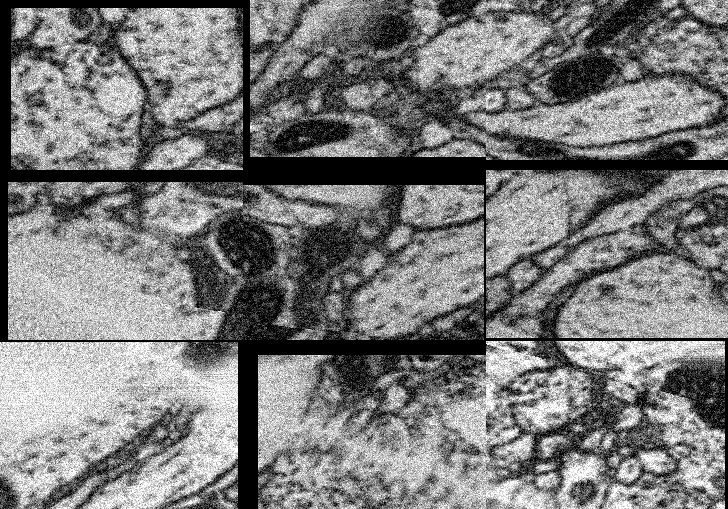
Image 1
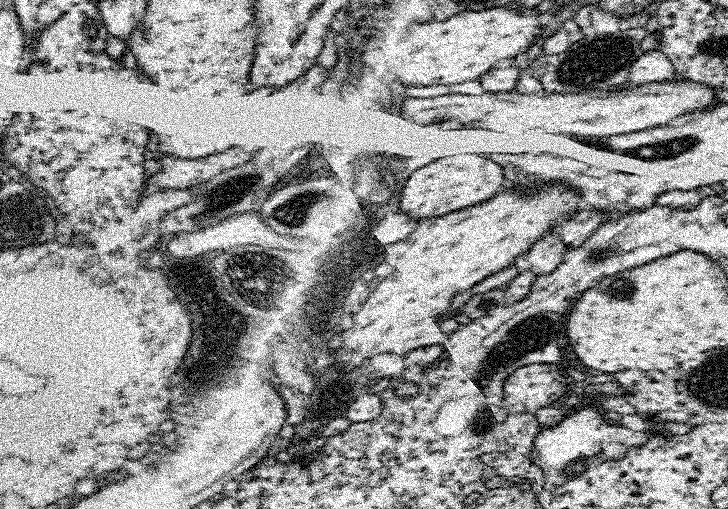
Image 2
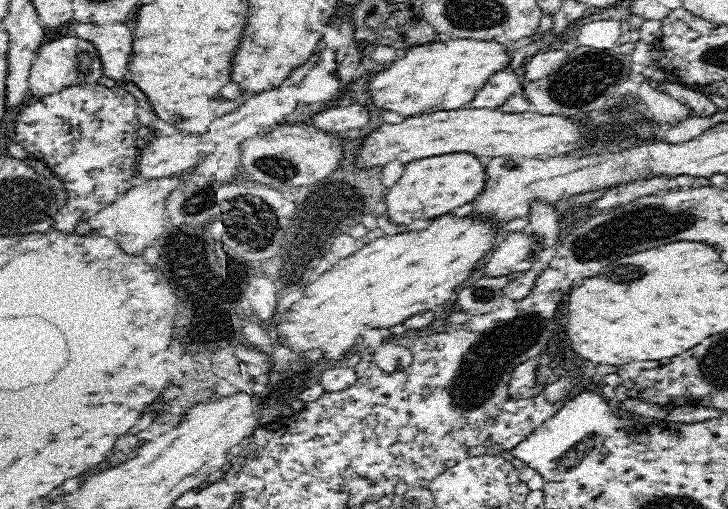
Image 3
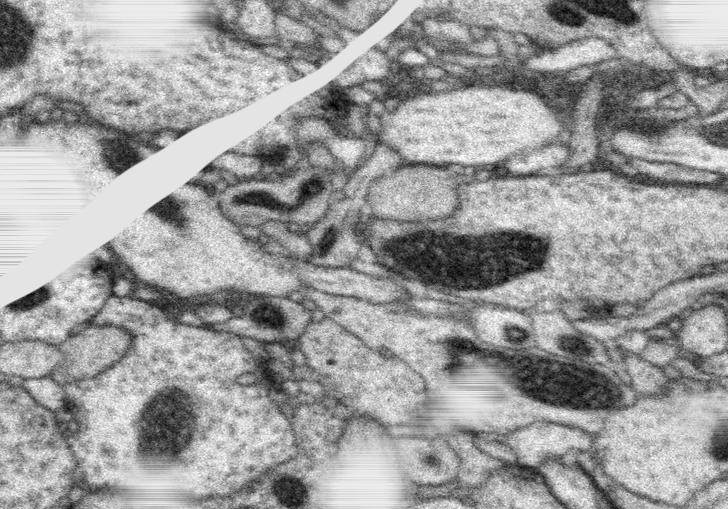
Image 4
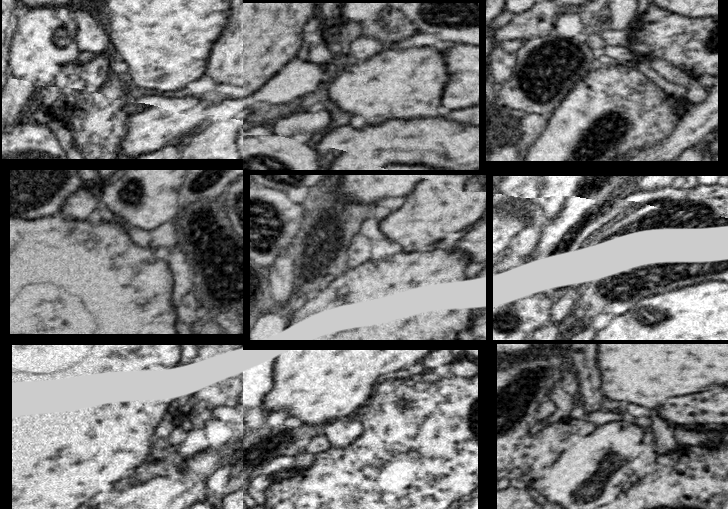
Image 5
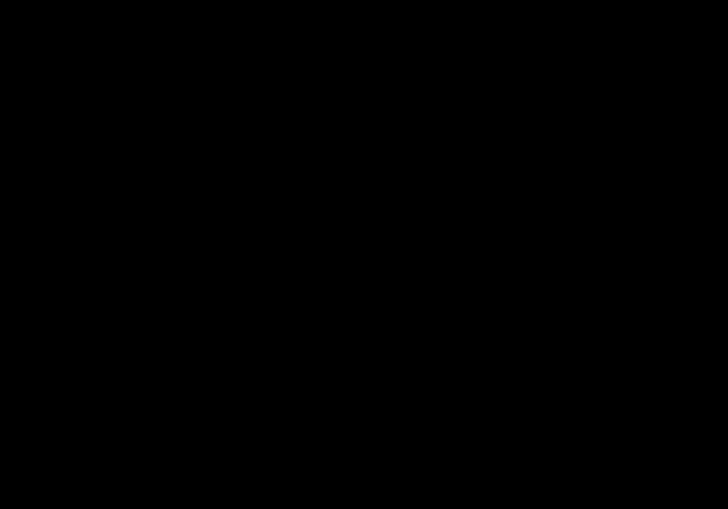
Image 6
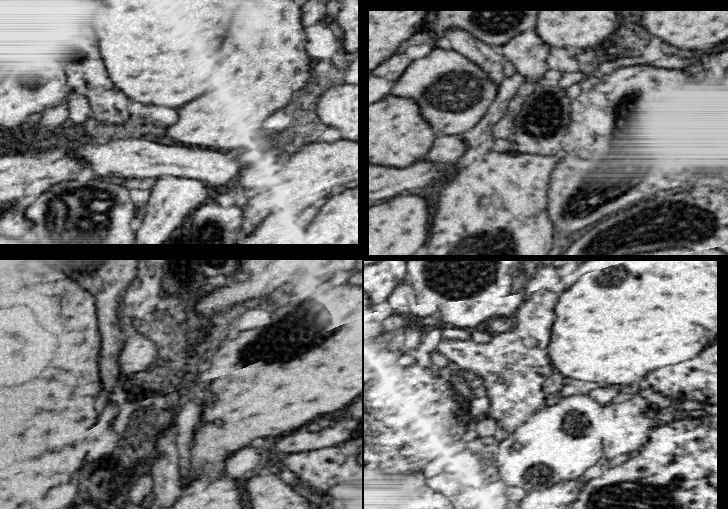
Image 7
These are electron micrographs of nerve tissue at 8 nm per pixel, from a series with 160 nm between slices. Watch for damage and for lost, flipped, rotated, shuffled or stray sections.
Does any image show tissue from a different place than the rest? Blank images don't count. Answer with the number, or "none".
4

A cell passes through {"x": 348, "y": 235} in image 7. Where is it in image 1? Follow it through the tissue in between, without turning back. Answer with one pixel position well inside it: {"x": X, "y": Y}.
{"x": 451, "y": 197}

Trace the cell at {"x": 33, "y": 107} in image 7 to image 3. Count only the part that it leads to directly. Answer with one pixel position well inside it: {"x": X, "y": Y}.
{"x": 67, "y": 62}

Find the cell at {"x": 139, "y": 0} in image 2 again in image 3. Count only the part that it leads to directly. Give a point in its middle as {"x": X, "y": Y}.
{"x": 113, "y": 43}

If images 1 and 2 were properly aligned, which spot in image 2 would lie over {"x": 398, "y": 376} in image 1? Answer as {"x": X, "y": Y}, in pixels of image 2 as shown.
{"x": 385, "y": 377}

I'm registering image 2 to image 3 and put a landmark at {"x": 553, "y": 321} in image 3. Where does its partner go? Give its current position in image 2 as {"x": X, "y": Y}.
{"x": 551, "y": 330}

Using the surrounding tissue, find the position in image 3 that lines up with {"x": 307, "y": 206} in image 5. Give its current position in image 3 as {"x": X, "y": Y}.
{"x": 289, "y": 202}

